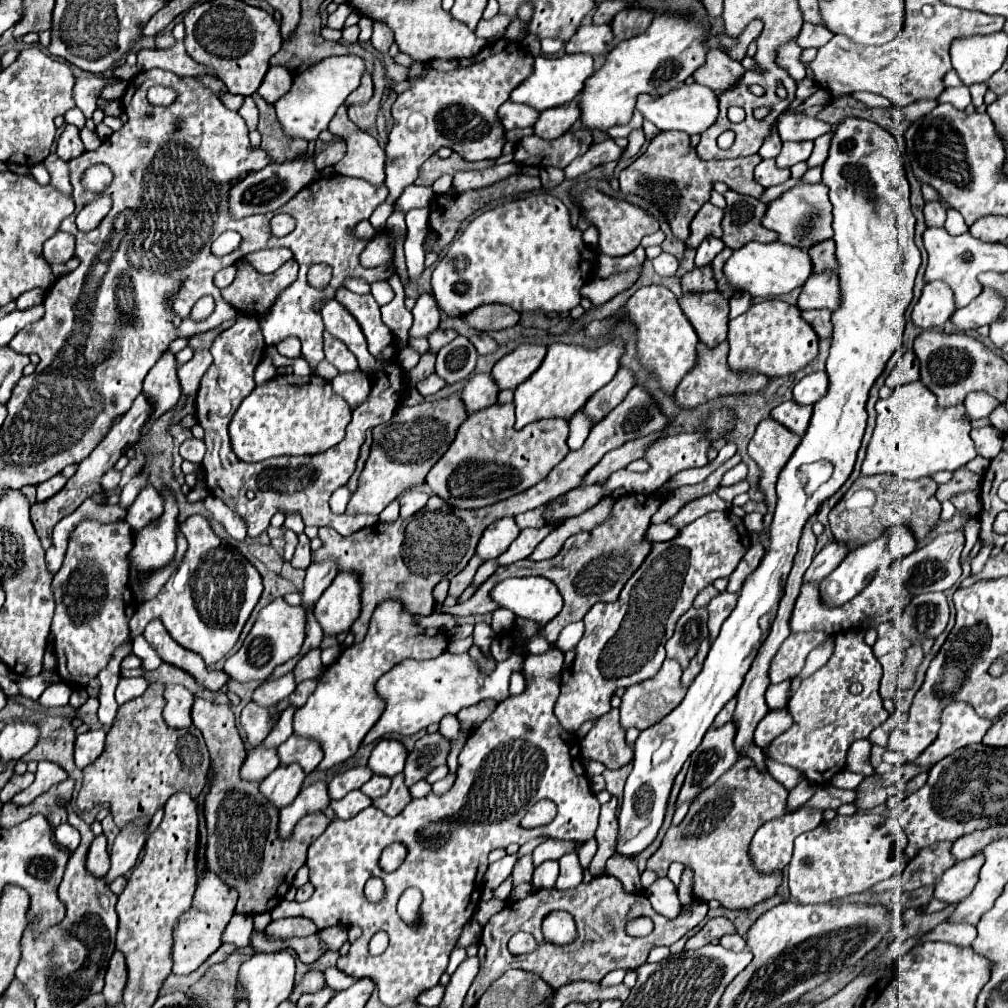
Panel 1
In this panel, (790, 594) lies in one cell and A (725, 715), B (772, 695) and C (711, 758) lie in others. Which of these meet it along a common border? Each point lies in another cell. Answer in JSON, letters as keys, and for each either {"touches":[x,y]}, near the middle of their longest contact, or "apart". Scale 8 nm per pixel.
{"A":{"touches":[734,708]},"B":{"touches":[765,699]},"C":{"touches":[734,735]}}

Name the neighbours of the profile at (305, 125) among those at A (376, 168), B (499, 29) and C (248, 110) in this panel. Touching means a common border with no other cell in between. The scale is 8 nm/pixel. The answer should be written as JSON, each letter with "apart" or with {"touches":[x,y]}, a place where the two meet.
{"A":{"touches":[334,114]},"B":"apart","C":"apart"}

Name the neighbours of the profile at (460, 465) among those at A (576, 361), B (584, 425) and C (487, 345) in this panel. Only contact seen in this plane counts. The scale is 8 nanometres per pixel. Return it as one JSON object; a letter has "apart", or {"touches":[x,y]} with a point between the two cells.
{"A":{"touches":[533,421]},"B":{"touches":[567,435]},"C":"apart"}

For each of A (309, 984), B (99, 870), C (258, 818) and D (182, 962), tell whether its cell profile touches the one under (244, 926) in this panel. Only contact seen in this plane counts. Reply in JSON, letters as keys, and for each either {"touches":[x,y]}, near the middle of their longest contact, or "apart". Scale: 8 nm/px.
{"A":"apart","B":"apart","C":{"touches":[244,914]},"D":{"touches":[225,927]}}

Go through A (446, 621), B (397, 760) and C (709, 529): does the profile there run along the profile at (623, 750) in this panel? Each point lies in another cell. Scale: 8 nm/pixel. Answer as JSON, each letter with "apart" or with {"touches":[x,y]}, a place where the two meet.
{"A":"apart","B":"apart","C":{"touches":[603,714]}}

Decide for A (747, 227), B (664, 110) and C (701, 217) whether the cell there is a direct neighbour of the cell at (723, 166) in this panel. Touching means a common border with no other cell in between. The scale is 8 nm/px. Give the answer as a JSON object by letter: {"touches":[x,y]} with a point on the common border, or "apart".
{"A":{"touches":[743,195]},"B":{"touches":[675,130]},"C":{"touches":[692,218]}}

